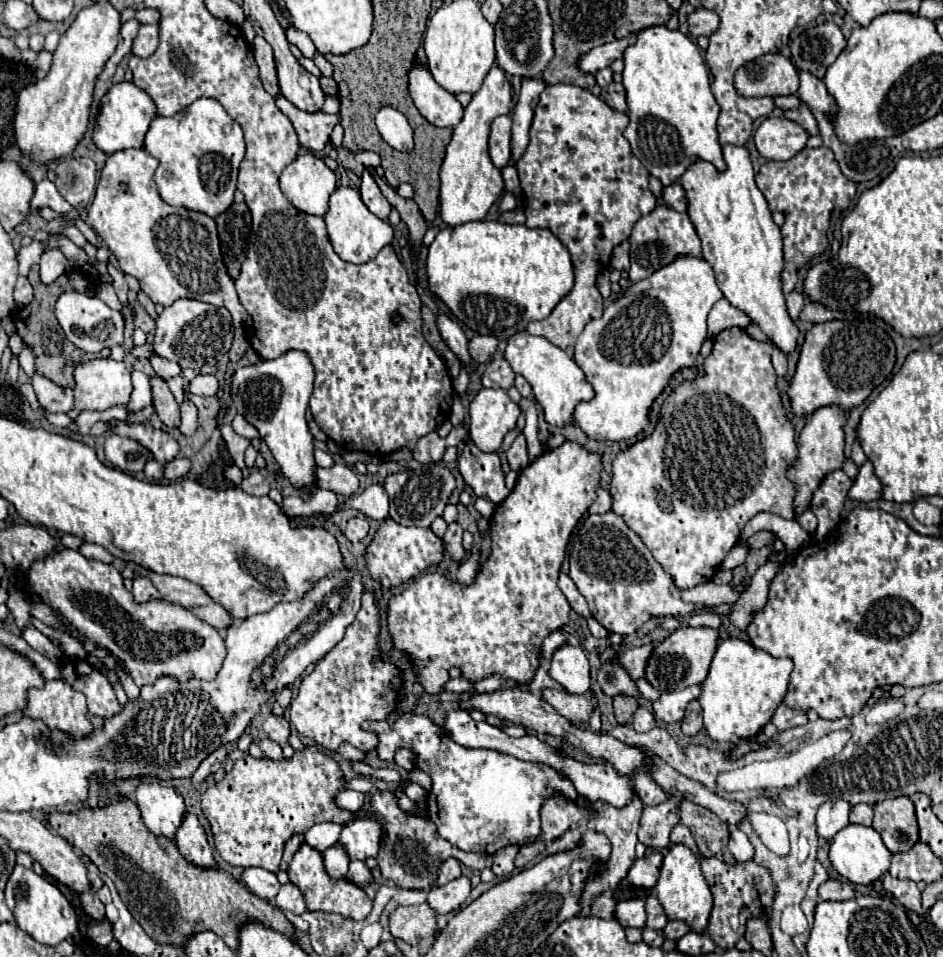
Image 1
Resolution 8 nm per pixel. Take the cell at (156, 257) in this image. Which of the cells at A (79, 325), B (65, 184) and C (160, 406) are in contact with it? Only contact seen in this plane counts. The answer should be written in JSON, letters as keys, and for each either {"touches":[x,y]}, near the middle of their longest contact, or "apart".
{"A":"apart","B":{"touches":[95,192]},"C":"apart"}

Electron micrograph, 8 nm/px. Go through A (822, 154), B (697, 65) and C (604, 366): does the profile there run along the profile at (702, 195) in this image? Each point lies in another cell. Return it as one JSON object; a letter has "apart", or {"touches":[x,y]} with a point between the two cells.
{"A":{"touches":[783,261]},"B":{"touches":[708,162]},"C":{"touches":[714,276]}}

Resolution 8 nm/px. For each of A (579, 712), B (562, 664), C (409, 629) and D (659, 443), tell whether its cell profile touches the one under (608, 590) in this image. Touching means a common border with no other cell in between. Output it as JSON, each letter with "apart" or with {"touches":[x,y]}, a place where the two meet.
{"A":"apart","B":"apart","C":{"touches":[573,531]},"D":{"touches":[653,556]}}

